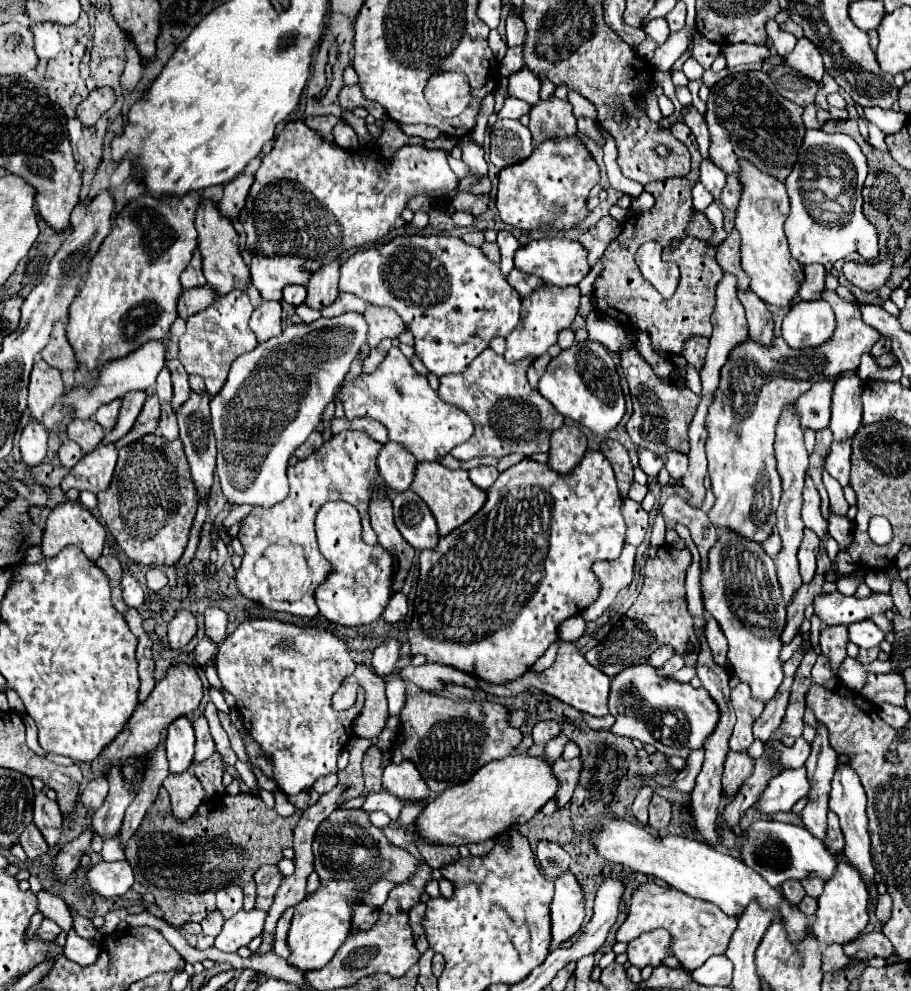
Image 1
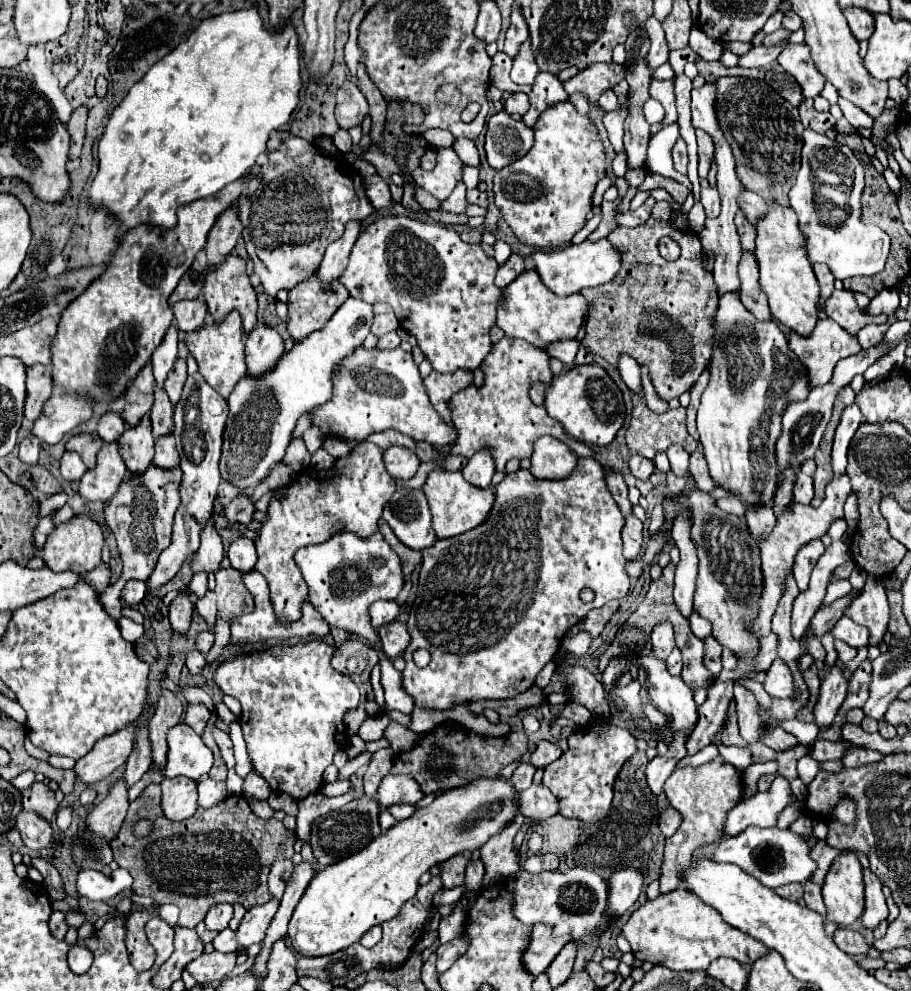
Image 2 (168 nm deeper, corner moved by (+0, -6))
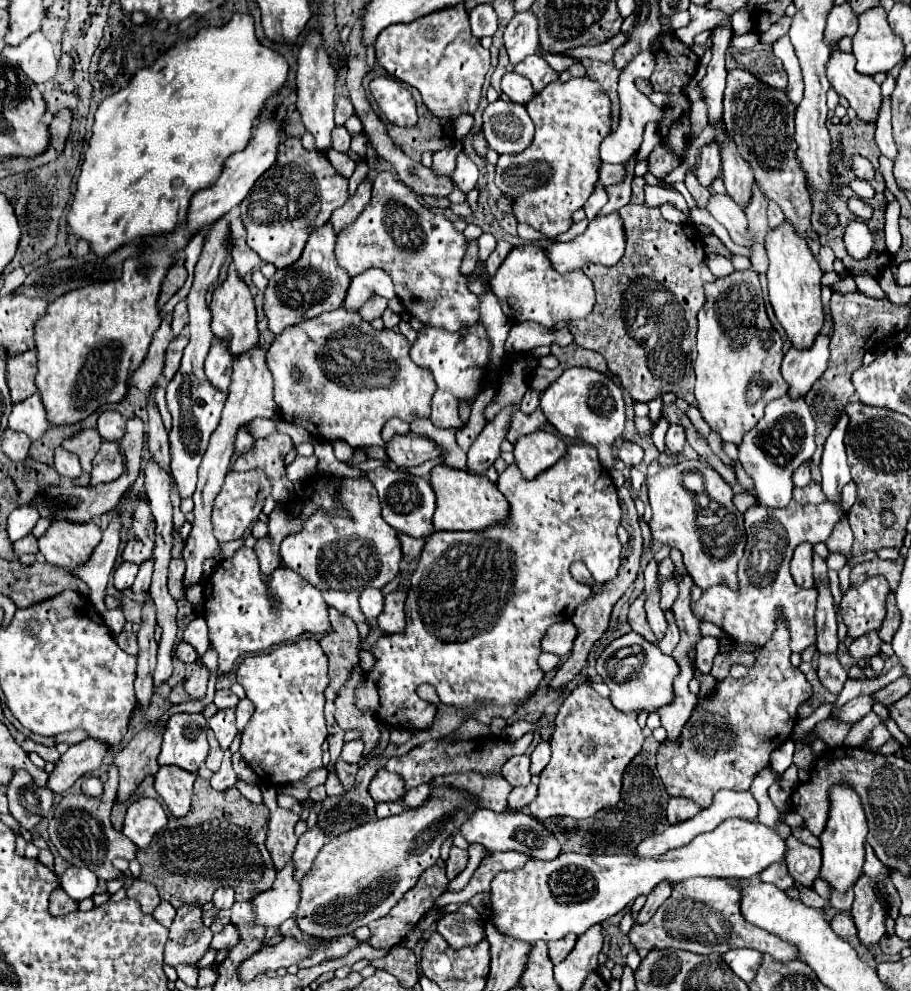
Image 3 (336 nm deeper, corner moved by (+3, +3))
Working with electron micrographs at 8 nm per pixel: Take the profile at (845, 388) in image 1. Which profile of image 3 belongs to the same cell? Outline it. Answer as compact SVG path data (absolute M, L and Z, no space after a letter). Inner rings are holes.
M844 411L824 443L824 453L820 463L822 491L830 501L838 501L838 503L840 503L842 487L850 483L850 467L846 463L846 451L844 451L846 427L848 427L848 415Z

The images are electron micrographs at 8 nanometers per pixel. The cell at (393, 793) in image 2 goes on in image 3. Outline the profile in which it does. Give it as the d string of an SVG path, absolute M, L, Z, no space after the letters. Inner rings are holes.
M380 769L380 773L376 773L376 777L370 783L370 795L376 803L398 801L404 793L404 779L396 777L394 773L388 773L386 769Z

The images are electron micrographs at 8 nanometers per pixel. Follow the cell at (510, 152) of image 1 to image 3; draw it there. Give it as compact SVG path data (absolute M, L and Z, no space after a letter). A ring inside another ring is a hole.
M494 101L484 109L484 139L496 153L520 153L534 137L534 123L526 107L512 101Z

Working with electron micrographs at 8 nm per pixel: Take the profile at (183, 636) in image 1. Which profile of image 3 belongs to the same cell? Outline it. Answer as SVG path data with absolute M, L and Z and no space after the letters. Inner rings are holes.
M172 559L170 569L168 569L168 589L174 601L182 601L186 597L184 591L184 561L182 559Z

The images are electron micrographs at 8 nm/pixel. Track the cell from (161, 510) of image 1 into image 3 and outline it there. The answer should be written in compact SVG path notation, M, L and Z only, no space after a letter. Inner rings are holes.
M138 497L134 513L132 513L132 525L126 531L126 547L122 551L122 561L132 561L140 565L146 561L154 551L156 541L156 521L152 519L148 499Z

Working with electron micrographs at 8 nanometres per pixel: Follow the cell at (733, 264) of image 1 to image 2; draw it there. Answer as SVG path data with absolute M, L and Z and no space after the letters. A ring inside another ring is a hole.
M743 210L737 212L737 216L735 216L735 226L737 226L737 232L739 232L739 236L741 236L743 250L753 250L755 238L757 238L757 230L755 230L755 226L745 218Z

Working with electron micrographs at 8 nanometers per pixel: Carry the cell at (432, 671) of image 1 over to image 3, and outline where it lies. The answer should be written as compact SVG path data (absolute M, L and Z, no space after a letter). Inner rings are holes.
M346 479L340 487L340 501L352 513L352 519L330 517L326 513L314 513L304 529L296 535L288 535L282 541L280 555L288 569L300 573L310 585L320 589L324 601L338 613L350 617L354 623L366 623L374 629L374 623L360 613L360 593L366 587L382 589L398 575L402 559L396 531L380 517L380 501L374 485L362 479Z

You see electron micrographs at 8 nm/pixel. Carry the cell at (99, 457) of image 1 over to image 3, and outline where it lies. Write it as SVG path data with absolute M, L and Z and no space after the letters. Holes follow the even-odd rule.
M104 441L100 451L94 457L90 485L110 483L110 481L118 479L122 475L122 471L124 471L124 461L122 461L122 453L118 449L118 443Z

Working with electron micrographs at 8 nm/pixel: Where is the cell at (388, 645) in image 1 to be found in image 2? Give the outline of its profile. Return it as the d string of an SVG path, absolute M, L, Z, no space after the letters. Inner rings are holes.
M399 620L387 622L377 632L379 632L381 644L383 644L383 652L389 658L401 656L405 652L407 644L409 644L409 634L407 634L407 626L403 622L399 622Z

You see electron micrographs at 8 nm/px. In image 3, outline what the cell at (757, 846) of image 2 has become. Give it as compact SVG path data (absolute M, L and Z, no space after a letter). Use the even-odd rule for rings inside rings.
M728 819L712 833L698 835L686 847L672 849L656 859L628 855L560 853L552 861L532 859L522 869L500 871L492 881L490 921L500 933L522 941L554 941L568 933L582 935L592 925L622 911L638 895L648 895L660 881L680 883L690 877L750 879L772 863L784 863L786 839L760 821Z

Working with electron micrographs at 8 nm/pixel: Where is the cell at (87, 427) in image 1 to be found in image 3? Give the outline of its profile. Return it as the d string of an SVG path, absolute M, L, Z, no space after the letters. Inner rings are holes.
M82 429L80 433L64 439L62 447L68 449L68 451L72 451L72 453L76 453L78 459L80 459L80 463L82 463L82 469L90 473L92 459L98 453L100 443L102 443L102 437L100 437L100 433L96 429Z

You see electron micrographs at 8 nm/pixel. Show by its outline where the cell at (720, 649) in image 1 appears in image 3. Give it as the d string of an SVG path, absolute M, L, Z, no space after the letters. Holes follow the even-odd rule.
M702 637L696 645L696 667L702 673L710 673L714 657L720 653L720 645L716 637Z

